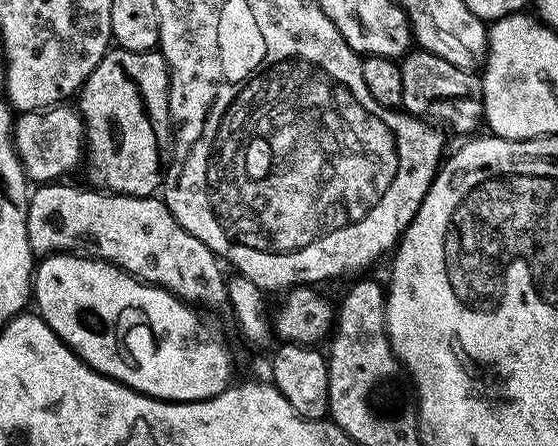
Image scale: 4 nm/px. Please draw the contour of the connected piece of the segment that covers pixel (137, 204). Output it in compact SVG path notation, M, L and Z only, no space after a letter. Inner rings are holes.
M69 181L46 183L38 186L36 190L30 194L29 208L27 209L27 237L29 238L29 244L31 245L34 256L44 257L46 255L56 255L58 253L80 253L94 259L101 259L104 263L113 263L116 267L121 267L125 270L128 275L134 275L134 277L142 279L145 283L152 283L154 287L161 287L164 291L169 291L173 295L177 295L180 299L196 301L198 304L224 304L226 302L225 284L227 282L227 275L226 272L221 272L221 267L223 268L222 260L218 259L217 254L211 249L207 249L207 245L203 245L203 241L199 241L199 237L191 237L191 233L187 233L187 229L183 229L183 225L179 225L179 221L175 221L175 217L169 211L169 206L160 198L114 195L100 189L90 189L88 186L85 186L86 188L72 187L71 184L65 182Z

